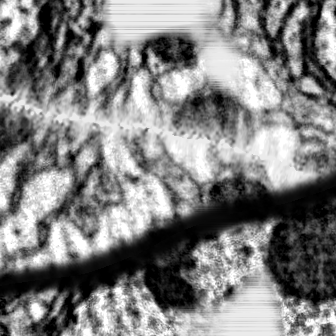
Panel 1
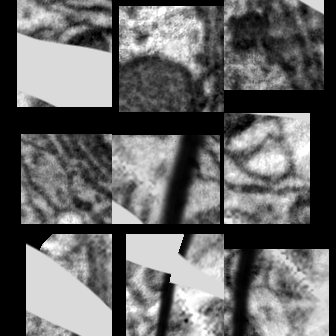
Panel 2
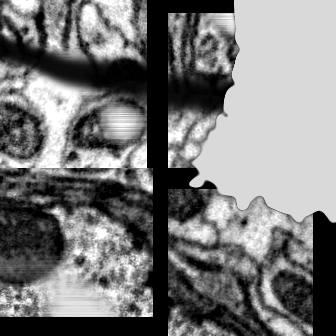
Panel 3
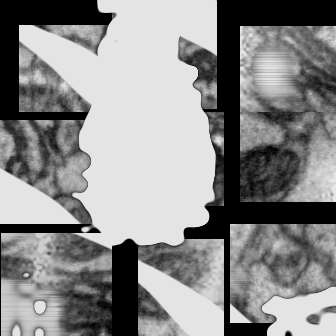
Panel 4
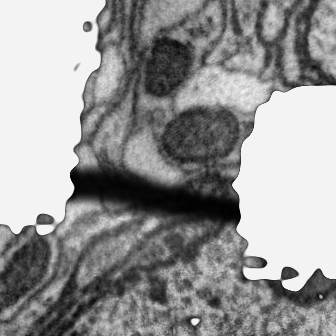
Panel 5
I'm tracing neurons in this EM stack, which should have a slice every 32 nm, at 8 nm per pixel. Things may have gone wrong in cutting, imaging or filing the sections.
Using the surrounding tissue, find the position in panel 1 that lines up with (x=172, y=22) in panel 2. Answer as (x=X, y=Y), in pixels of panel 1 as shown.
(x=231, y=256)

